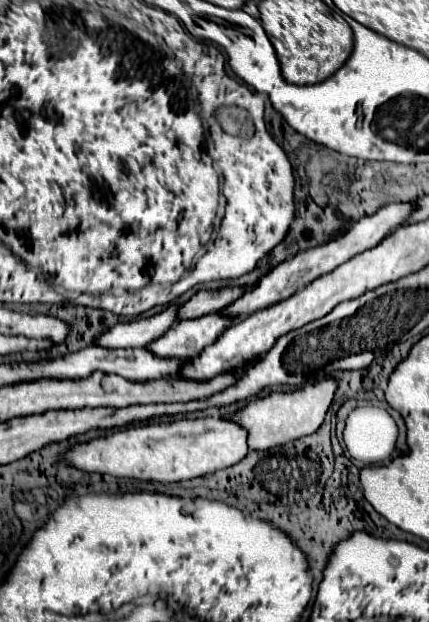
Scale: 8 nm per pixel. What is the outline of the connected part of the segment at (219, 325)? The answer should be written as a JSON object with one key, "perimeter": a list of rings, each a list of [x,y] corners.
{"perimeter":[[[208,314],[192,320],[176,322],[164,336],[148,344],[148,350],[164,358],[196,358],[206,346],[214,344],[218,336],[236,320],[232,316]]]}

